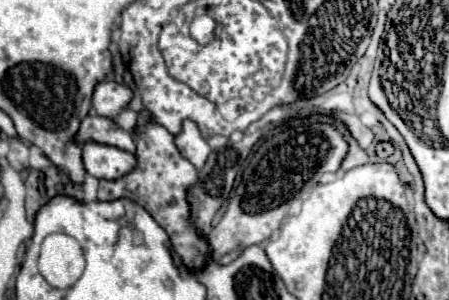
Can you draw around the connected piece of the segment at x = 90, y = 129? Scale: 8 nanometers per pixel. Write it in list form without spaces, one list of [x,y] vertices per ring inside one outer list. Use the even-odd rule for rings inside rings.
[[[87,115],[81,121],[81,129],[77,133],[77,143],[85,141],[97,141],[105,145],[113,145],[119,149],[125,149],[129,153],[135,153],[135,139],[131,133],[123,131],[113,119],[99,117],[99,115]]]

